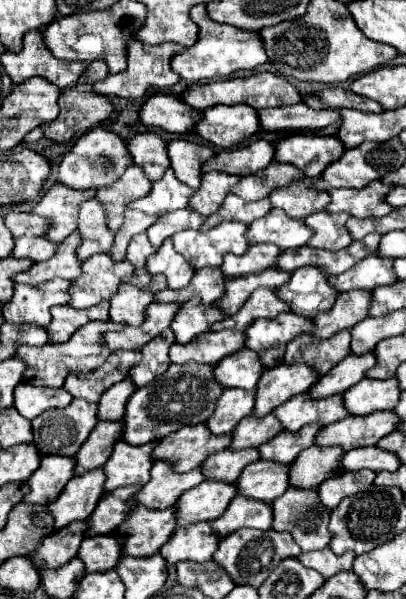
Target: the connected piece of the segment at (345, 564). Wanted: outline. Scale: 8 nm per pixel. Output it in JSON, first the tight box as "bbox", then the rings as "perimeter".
{"bbox":[298,546,354,580],"perimeter":[[[326,546],[324,550],[314,550],[314,552],[302,552],[298,556],[298,560],[306,566],[306,568],[314,568],[318,570],[326,580],[338,572],[346,572],[352,568],[352,560],[354,554],[342,554],[336,556],[332,554],[332,550]]]}

